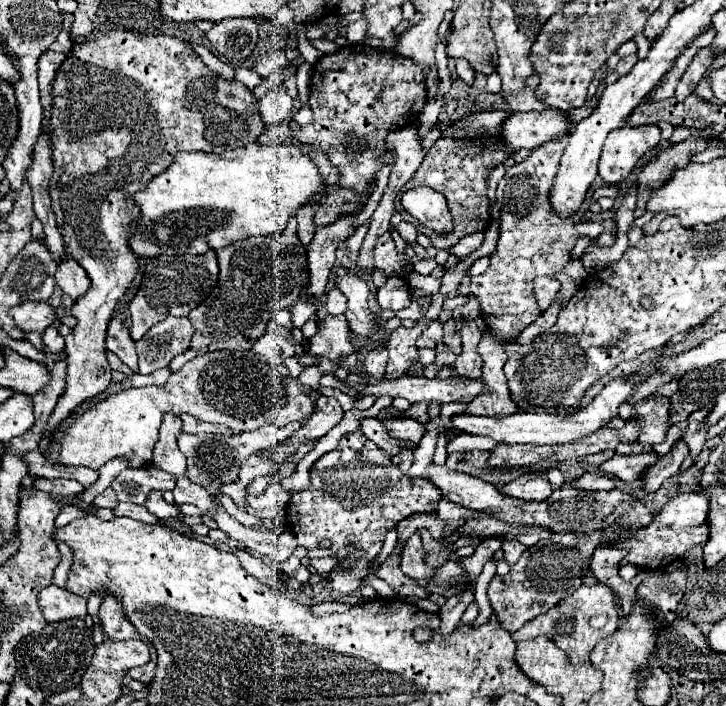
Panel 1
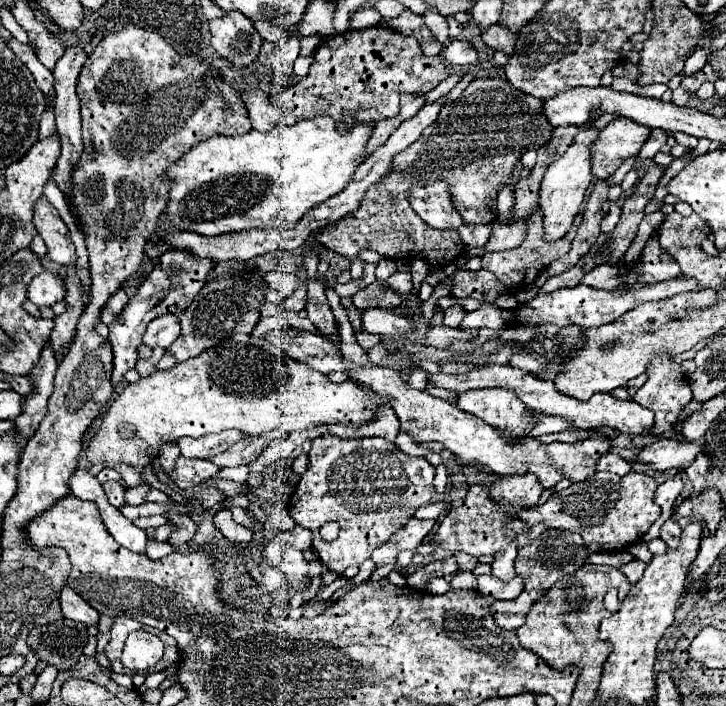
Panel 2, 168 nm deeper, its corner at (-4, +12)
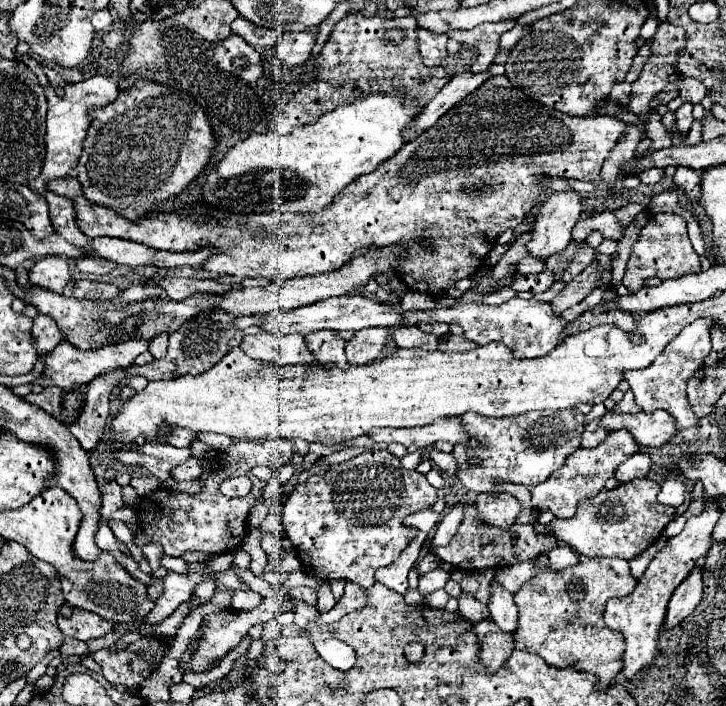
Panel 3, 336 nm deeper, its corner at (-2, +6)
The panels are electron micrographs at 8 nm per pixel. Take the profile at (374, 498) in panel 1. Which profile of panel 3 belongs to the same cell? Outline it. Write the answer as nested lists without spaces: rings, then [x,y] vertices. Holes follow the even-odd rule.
[[[369,450],[369,452],[363,452],[363,454],[359,454],[359,456],[353,456],[353,458],[345,460],[343,464],[333,464],[331,470],[327,470],[325,476],[311,476],[311,478],[307,478],[307,482],[299,484],[299,486],[291,492],[291,496],[287,498],[287,502],[285,502],[283,522],[285,522],[285,528],[287,528],[287,536],[291,538],[291,542],[293,542],[295,548],[297,548],[297,556],[299,556],[299,560],[301,560],[301,564],[303,564],[305,574],[309,574],[309,576],[313,576],[313,578],[317,578],[317,580],[325,580],[325,582],[339,580],[339,578],[341,578],[341,580],[351,580],[351,582],[357,582],[357,584],[363,586],[363,588],[369,588],[369,586],[375,582],[375,570],[381,568],[381,566],[389,566],[389,564],[405,550],[405,546],[417,536],[417,528],[405,526],[403,520],[405,520],[409,514],[413,514],[413,512],[431,508],[435,502],[437,502],[437,488],[433,488],[433,486],[427,482],[427,478],[425,478],[423,474],[417,474],[415,470],[405,470],[405,468],[401,468],[399,458],[395,458],[389,450]]]

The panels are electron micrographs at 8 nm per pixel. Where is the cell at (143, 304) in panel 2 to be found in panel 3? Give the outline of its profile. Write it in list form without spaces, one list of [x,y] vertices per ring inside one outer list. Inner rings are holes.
[[[115,368],[113,374],[107,372],[103,376],[97,376],[93,382],[89,382],[81,418],[77,420],[77,424],[73,424],[69,428],[71,434],[79,440],[79,444],[87,452],[93,452],[101,444],[103,428],[105,428],[105,422],[109,416],[111,390],[115,388],[117,382],[123,382],[123,380],[127,380],[125,368]]]

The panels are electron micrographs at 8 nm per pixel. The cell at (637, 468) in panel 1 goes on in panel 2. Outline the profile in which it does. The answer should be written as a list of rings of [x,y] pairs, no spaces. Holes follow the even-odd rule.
[[[661,438],[637,454],[637,464],[647,466],[651,470],[669,470],[669,468],[681,468],[689,466],[695,456],[703,450],[709,450],[701,444],[687,444],[679,442],[675,438]]]

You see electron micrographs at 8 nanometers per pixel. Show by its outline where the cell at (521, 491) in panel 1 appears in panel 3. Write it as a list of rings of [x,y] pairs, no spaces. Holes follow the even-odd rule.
[[[479,494],[475,500],[475,506],[477,506],[477,518],[483,524],[497,526],[503,530],[513,526],[515,518],[521,510],[519,502],[509,494],[497,494],[497,496]]]

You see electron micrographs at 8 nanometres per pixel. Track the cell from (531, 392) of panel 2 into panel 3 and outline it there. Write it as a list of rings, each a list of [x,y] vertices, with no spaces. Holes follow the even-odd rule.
[[[657,410],[653,414],[645,414],[645,412],[639,412],[639,414],[607,412],[601,418],[601,424],[609,426],[609,430],[625,428],[633,434],[633,438],[641,446],[653,446],[653,448],[659,448],[659,446],[667,444],[677,434],[677,422],[665,410]]]

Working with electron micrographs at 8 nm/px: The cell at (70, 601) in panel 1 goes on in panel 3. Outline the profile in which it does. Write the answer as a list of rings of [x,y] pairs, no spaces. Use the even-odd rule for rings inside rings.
[[[75,610],[75,614],[71,618],[59,616],[57,620],[59,620],[59,628],[65,636],[85,640],[85,642],[107,636],[109,632],[115,630],[115,622],[105,620],[105,618],[101,620],[101,616],[97,616],[93,612],[85,612],[85,610]]]

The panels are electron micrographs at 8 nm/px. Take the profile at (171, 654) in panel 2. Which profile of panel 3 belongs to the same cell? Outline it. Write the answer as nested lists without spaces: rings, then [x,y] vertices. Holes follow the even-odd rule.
[[[131,644],[127,650],[113,654],[107,650],[93,652],[91,658],[101,666],[101,674],[113,686],[137,686],[149,678],[149,660],[139,662],[139,658],[133,658],[133,646],[137,644]]]

